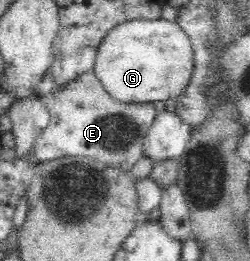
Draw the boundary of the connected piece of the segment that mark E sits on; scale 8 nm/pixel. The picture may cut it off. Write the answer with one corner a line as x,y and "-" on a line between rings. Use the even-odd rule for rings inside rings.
94,72
80,74
63,88
41,94
50,113
49,125
36,138
31,159
50,161
66,156
91,157
103,164
120,168
134,178
132,168
143,155
143,139
155,121
153,102
127,104
108,95

